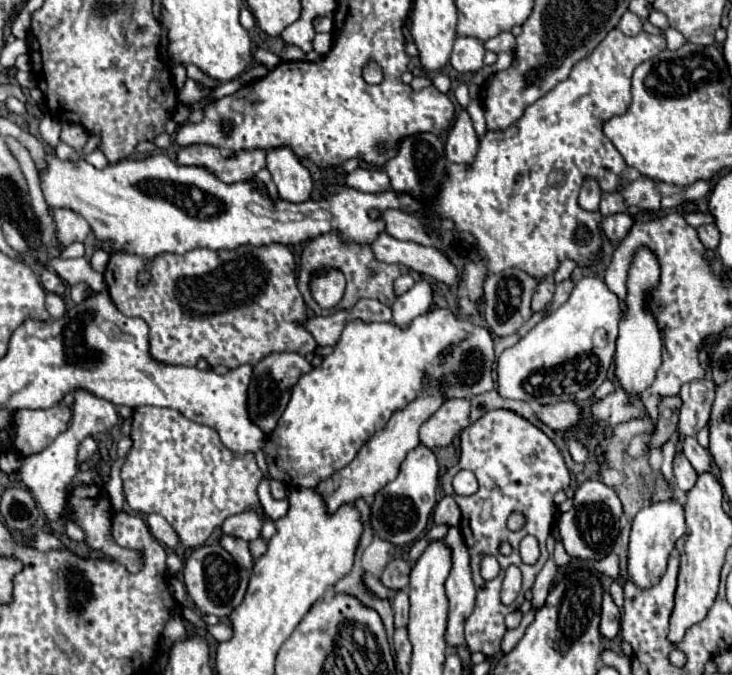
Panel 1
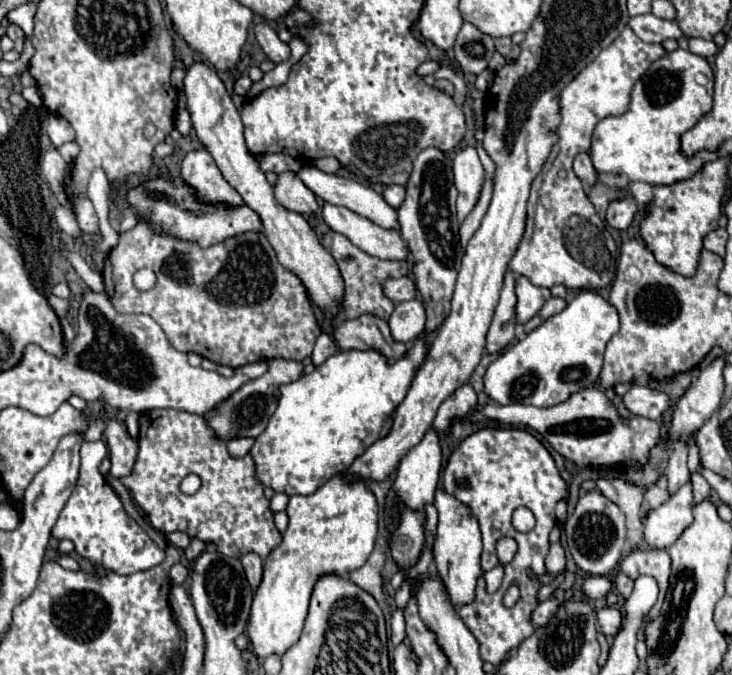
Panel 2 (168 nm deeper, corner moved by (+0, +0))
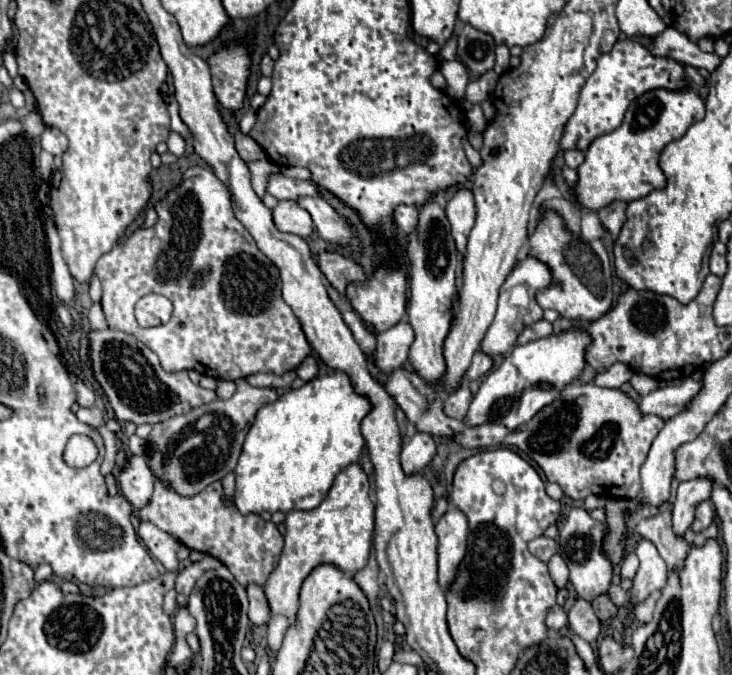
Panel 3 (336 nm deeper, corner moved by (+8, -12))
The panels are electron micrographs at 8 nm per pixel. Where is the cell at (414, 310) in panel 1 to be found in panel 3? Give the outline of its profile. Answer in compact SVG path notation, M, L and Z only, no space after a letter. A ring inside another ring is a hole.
M403 322L377 334L375 362L383 374L391 374L407 362L407 352L413 340L413 328Z

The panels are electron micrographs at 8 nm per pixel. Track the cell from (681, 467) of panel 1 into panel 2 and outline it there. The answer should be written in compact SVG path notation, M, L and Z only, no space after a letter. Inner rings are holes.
M699 472L691 474L691 486L693 486L693 498L695 498L695 502L701 502L701 500L709 498L711 486L707 484L707 480Z

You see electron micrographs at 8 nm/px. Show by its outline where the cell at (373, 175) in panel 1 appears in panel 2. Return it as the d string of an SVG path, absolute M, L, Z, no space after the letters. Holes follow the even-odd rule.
M389 184L389 186L383 186L383 200L393 206L393 208L399 208L401 202L405 198L405 188L399 186L399 184Z

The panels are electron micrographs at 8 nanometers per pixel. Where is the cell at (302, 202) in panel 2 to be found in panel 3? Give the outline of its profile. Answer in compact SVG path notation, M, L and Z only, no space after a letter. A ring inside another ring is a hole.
M293 200L279 202L279 206L273 210L273 222L285 234L295 234L295 236L307 238L313 232L311 216L303 208L299 208L299 204Z

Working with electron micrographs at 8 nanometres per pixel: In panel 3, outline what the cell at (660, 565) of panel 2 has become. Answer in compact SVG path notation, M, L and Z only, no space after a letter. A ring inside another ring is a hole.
M627 552L621 560L621 578L633 578L639 568L639 560L635 552Z

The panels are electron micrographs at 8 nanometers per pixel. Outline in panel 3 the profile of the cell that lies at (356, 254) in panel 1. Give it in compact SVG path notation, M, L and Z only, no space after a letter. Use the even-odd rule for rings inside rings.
M323 252L319 254L319 268L325 274L325 278L341 292L345 294L345 286L349 282L357 282L365 278L365 272L359 264L353 260L337 254L337 252Z

